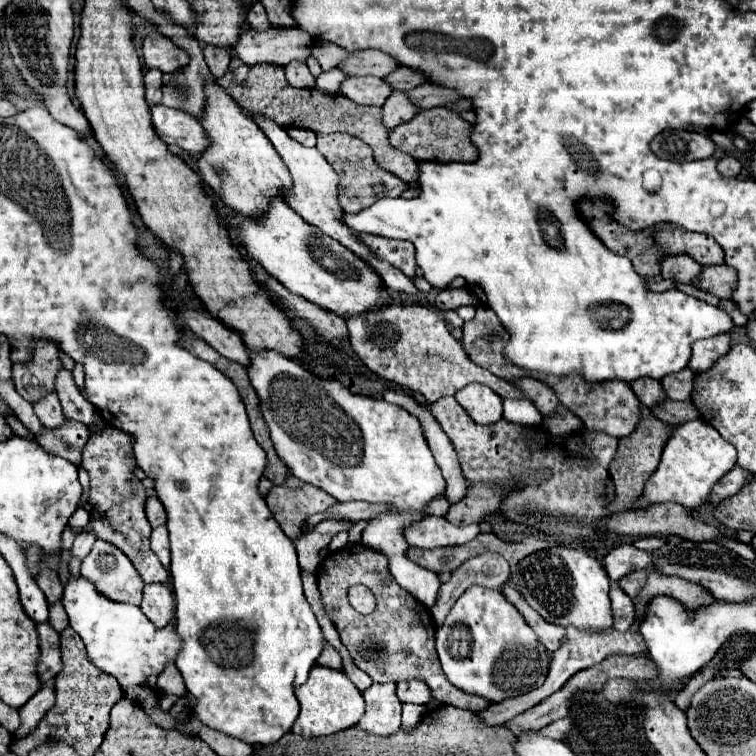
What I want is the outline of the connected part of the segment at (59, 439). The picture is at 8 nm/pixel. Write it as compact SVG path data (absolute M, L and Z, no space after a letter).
M65 419L63 425L59 427L43 427L43 431L35 437L37 443L41 443L41 447L51 453L51 455L59 455L75 465L79 465L81 461L81 449L85 445L89 437L89 427L79 423L79 421L69 421Z

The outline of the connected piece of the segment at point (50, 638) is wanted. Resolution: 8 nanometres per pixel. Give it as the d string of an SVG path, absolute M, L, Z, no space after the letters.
M37 625L39 633L39 659L37 659L37 677L41 683L51 681L61 671L61 651L59 651L59 633L49 625Z

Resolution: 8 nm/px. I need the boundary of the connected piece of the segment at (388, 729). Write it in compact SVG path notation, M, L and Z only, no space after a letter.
M373 683L363 691L363 699L367 711L359 721L359 729L381 737L389 737L399 731L401 701L395 695L395 683Z

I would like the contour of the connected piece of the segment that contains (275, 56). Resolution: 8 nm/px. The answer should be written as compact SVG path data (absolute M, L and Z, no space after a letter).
M269 27L267 31L247 29L241 33L239 43L233 47L235 57L245 65L275 63L287 65L289 61L307 61L315 39L299 27Z

